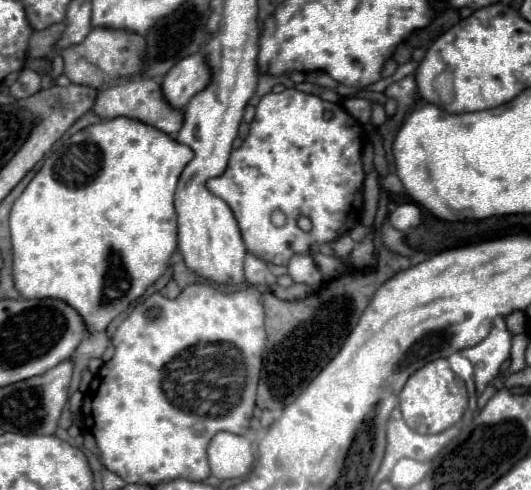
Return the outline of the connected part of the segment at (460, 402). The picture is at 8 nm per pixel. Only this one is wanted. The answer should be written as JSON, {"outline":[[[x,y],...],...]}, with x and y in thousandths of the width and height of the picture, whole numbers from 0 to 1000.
{"outline":[[[821,733],[791,749],[750,802],[750,827],[734,843],[738,855],[757,855],[787,884],[829,884],[863,863],[878,839],[881,802],[874,778],[847,753],[844,733]]]}

